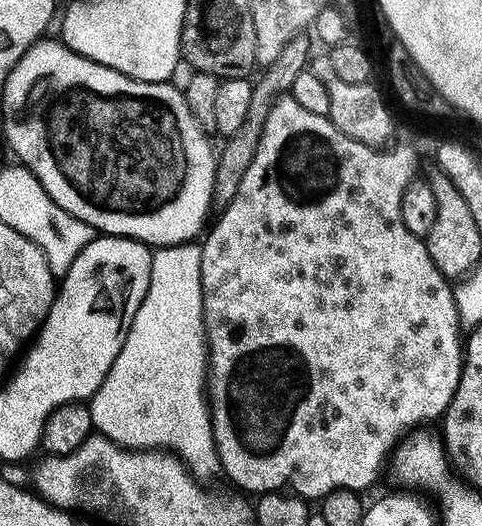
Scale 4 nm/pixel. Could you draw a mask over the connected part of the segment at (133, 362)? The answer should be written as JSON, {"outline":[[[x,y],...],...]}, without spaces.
{"outline":[[[196,241],[184,242],[178,246],[162,246],[153,250],[151,260],[151,280],[139,308],[135,312],[135,320],[131,320],[131,328],[127,332],[127,340],[123,340],[123,348],[119,348],[119,356],[115,356],[115,364],[107,372],[103,384],[88,399],[88,408],[93,421],[93,430],[104,438],[110,438],[116,446],[124,446],[126,450],[144,450],[146,448],[164,448],[172,452],[185,463],[189,473],[198,480],[213,478],[221,470],[221,461],[213,439],[213,421],[209,415],[207,397],[207,339],[205,336],[205,309],[203,308],[203,292],[201,291],[201,248]]]}

